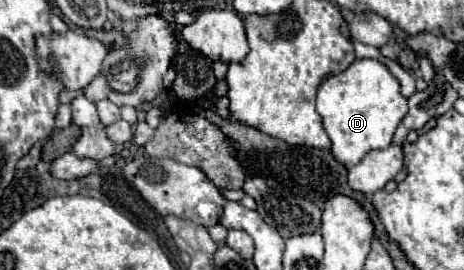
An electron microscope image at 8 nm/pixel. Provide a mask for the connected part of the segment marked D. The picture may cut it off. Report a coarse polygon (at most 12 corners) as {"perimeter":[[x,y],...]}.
{"perimeter":[[382,62],[320,84],[316,112],[348,168],[408,112]]}

